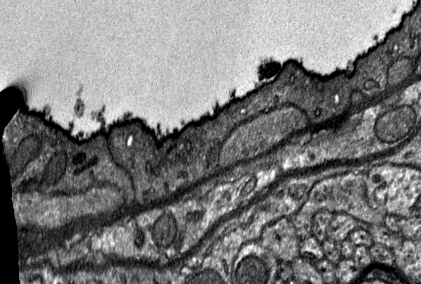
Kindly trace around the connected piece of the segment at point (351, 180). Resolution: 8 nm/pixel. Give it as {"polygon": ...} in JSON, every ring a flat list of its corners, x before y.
{"polygon":[[368,163,354,166,353,169,349,170,355,170,355,172,327,177,314,184,304,204,291,217,293,228,299,239,302,240,311,235,312,219,319,211,348,214,358,221,359,227,362,227,361,225,382,224,385,215,372,208,366,196,366,175,372,167,373,164]]}

